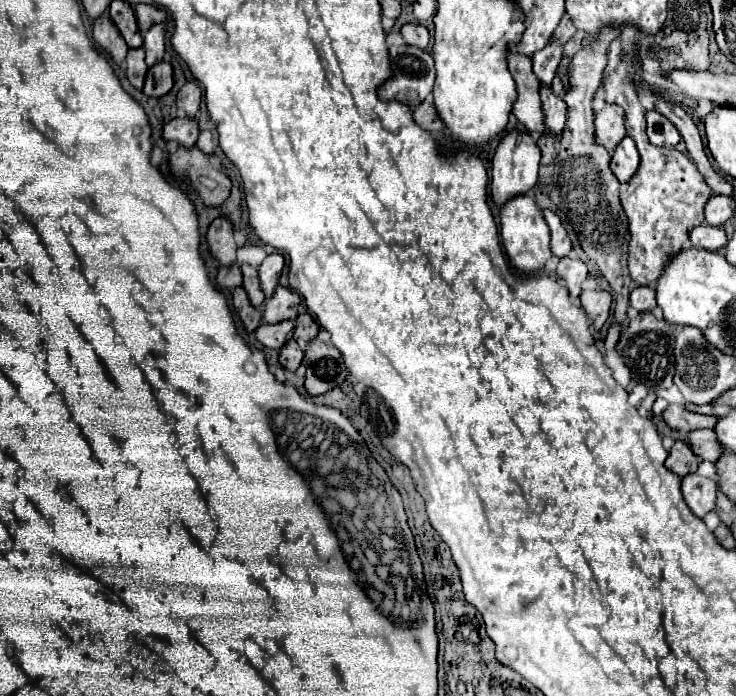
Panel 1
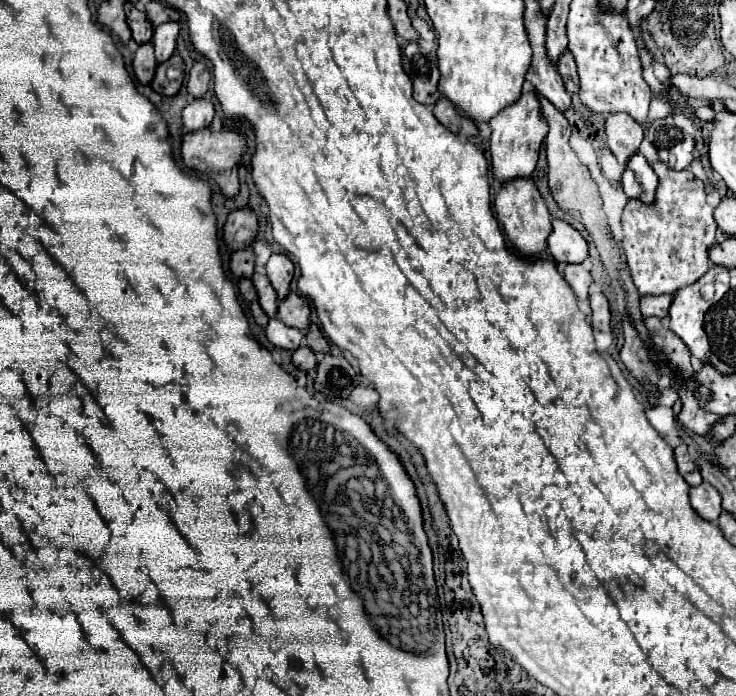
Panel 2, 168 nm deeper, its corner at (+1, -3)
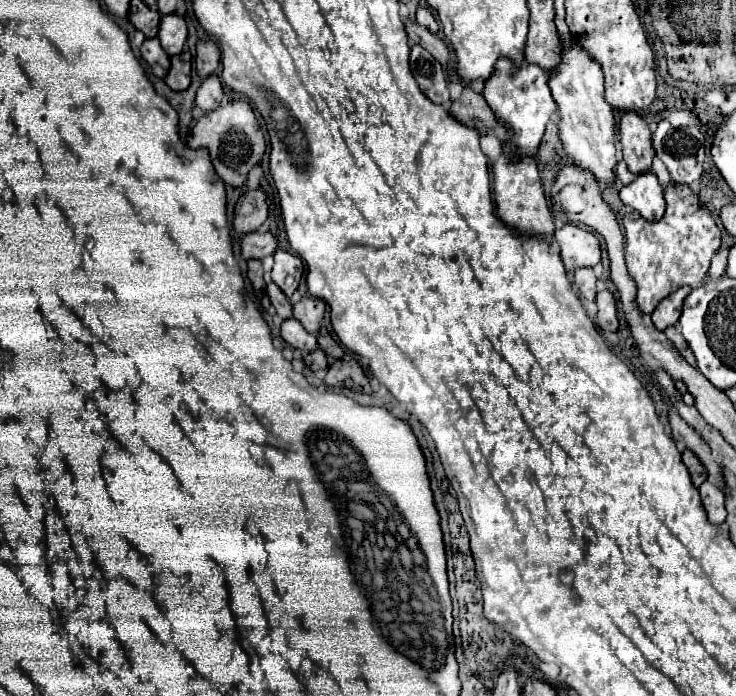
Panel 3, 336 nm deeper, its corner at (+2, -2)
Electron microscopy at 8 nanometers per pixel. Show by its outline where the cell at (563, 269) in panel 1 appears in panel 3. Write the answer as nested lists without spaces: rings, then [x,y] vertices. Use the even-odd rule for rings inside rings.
[[[578,268],[574,274],[574,282],[586,300],[596,298],[596,274],[592,268]]]

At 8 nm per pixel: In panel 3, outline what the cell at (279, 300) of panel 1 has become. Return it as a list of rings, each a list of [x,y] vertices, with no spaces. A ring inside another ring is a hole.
[[[304,296],[298,304],[294,304],[294,318],[312,334],[320,330],[324,312],[326,312],[326,302],[314,296]]]

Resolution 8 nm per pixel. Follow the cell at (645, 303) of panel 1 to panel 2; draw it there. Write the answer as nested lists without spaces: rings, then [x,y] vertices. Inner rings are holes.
[[[647,295],[641,297],[639,309],[643,317],[665,317],[671,305],[671,295]]]

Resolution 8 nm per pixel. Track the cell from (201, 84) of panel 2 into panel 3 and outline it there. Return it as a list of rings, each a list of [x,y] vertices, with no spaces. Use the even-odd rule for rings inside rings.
[[[200,40],[196,44],[196,70],[200,78],[214,74],[220,66],[220,48],[214,40]]]

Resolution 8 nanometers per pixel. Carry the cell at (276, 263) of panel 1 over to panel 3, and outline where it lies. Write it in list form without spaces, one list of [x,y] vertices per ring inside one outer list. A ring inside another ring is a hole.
[[[276,250],[272,280],[282,288],[282,292],[286,292],[286,296],[294,294],[294,290],[300,284],[302,274],[304,274],[304,264],[298,256],[286,250]]]

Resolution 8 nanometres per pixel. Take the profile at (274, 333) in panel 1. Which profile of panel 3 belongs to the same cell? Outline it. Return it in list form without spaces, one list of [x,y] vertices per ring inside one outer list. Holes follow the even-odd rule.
[[[294,318],[284,320],[280,332],[282,332],[282,338],[284,338],[290,346],[294,346],[296,350],[300,350],[300,352],[304,352],[304,354],[308,354],[308,352],[312,352],[312,350],[318,348],[316,336],[310,334],[310,332],[306,332],[304,326],[302,326],[298,320],[294,320]]]

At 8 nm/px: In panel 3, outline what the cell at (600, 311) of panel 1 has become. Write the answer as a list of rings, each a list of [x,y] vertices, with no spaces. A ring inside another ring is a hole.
[[[602,290],[596,296],[596,304],[598,304],[598,314],[596,314],[596,322],[604,332],[616,332],[620,322],[618,322],[618,310],[616,310],[616,298],[610,290]]]

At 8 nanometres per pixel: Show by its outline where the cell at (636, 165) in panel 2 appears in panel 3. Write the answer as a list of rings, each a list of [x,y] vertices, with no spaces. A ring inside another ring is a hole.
[[[652,172],[638,176],[632,184],[620,190],[620,198],[624,204],[632,206],[646,220],[660,220],[664,216],[664,190],[658,178]]]

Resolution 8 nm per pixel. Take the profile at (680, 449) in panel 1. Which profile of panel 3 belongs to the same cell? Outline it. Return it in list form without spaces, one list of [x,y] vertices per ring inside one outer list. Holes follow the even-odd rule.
[[[686,450],[686,452],[682,454],[682,460],[684,460],[684,464],[686,464],[686,468],[688,468],[690,476],[692,476],[694,486],[700,488],[700,484],[708,478],[708,472],[706,472],[704,464],[702,464],[702,462],[698,460],[698,456],[696,456],[694,452],[690,452],[690,450]]]

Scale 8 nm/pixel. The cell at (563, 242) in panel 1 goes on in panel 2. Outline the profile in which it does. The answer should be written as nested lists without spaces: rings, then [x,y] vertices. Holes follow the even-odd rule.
[[[553,219],[549,251],[559,263],[581,263],[587,257],[587,241],[569,223]]]

